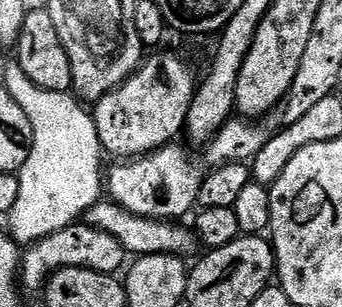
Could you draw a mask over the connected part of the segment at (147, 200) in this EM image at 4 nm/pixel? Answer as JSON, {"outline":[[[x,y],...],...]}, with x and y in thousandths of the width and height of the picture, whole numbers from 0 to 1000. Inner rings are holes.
{"outline":[[[526,466],[485,469],[482,479],[436,498],[433,508],[404,508],[374,528],[342,528],[330,550],[313,560],[313,625],[333,664],[368,678],[383,697],[453,710],[456,717],[526,720],[553,687],[567,687],[564,661],[579,661],[594,603],[594,560],[576,550],[570,524],[553,511],[541,482],[526,482]]]}

